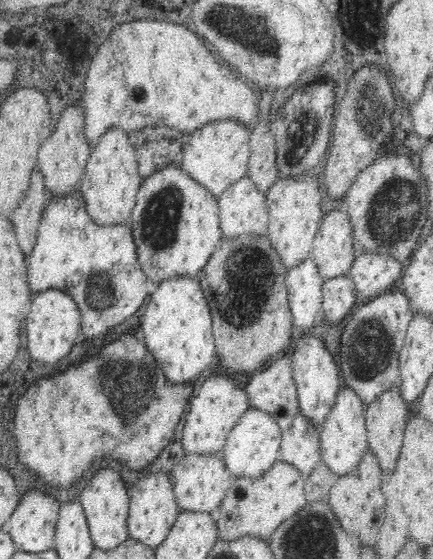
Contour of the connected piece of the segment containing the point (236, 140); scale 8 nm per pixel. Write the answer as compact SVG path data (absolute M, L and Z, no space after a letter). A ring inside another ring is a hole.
M215 120L191 132L179 157L180 167L215 198L219 198L231 184L248 174L251 129L236 120Z

